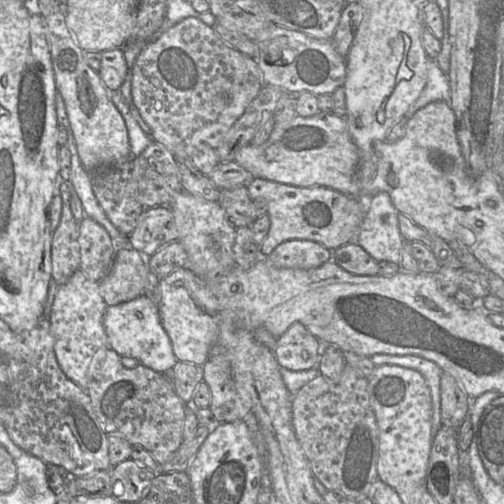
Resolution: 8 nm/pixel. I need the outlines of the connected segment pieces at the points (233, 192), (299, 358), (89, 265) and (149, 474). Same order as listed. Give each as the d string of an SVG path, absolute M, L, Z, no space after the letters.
M246 186L233 189L221 189L217 201L224 209L227 220L235 228L250 226L259 217L255 217L253 199L249 196Z
M300 322L276 338L274 354L280 367L301 371L318 368L323 343Z
M85 216L79 223L80 266L86 276L100 282L109 272L116 253L108 232L95 220Z
M132 458L113 466L110 471L112 497L120 502L138 502L157 475Z

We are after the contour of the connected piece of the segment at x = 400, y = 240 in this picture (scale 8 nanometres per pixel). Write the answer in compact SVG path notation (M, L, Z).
M387 192L376 193L356 238L349 243L359 244L377 262L400 264L405 240L399 230L398 214Z

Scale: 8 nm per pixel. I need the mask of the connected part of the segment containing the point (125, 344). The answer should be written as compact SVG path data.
M145 294L127 302L107 306L103 326L108 347L120 356L135 358L143 366L158 373L169 372L178 361L173 353L169 336L161 324L158 306Z

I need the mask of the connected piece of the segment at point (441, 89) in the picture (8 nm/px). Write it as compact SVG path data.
M436 59L428 60L426 85L418 99L409 107L405 116L410 119L414 113L433 101L446 101L450 104L450 85L447 73L437 64Z

